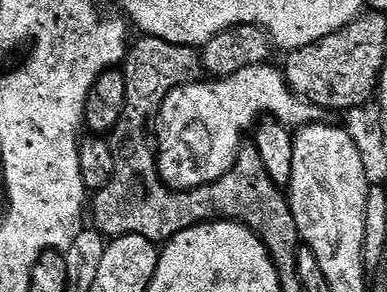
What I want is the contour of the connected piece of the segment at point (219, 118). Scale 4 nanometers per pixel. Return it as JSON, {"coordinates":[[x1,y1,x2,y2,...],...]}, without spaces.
{"coordinates":[[271,65,241,68,241,72,222,80,178,86,165,96,157,119,157,161,166,186,186,192,225,176,239,158,243,137,248,137,264,116,288,128,324,121,323,109,297,97,289,88,284,71]]}

